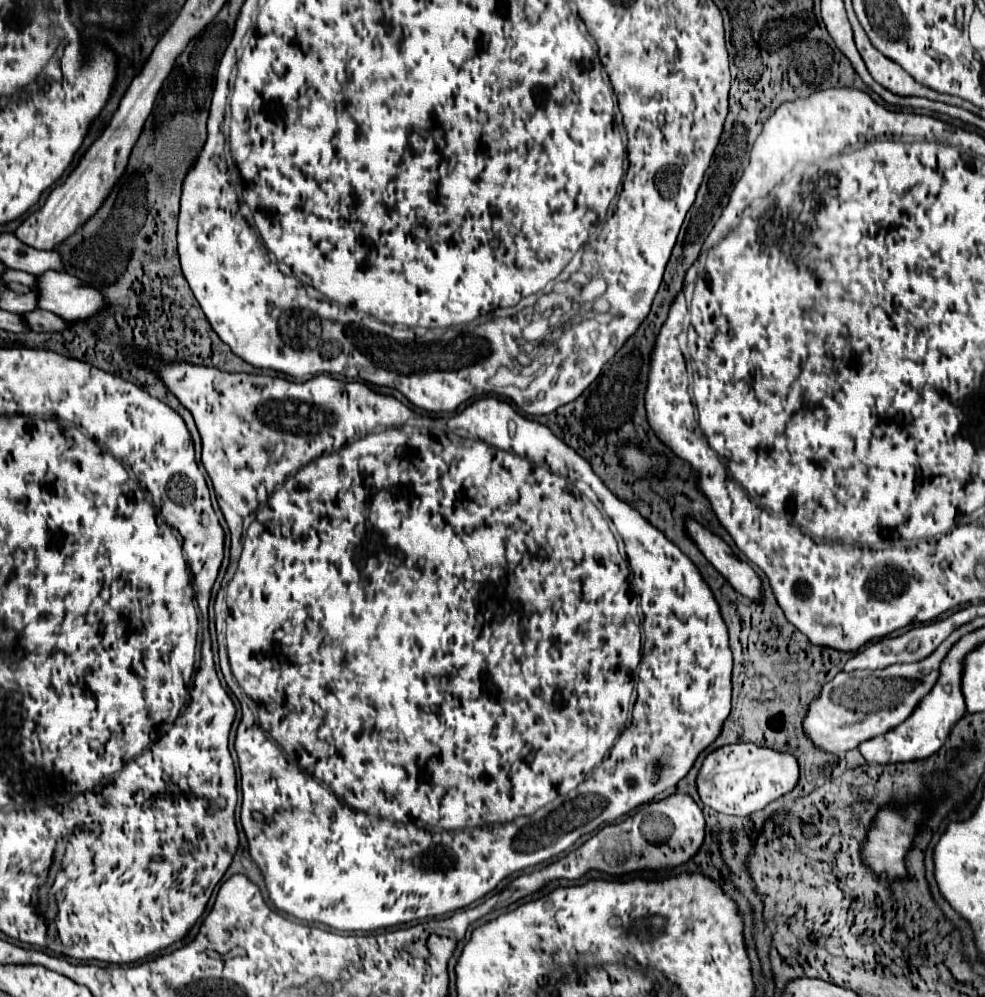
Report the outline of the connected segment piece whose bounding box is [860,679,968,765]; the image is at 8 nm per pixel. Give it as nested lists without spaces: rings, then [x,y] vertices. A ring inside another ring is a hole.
[[[958,679],[958,689],[950,689],[950,693],[928,693],[922,699],[922,705],[918,705],[918,709],[914,711],[914,717],[908,717],[908,721],[888,731],[886,735],[878,735],[870,741],[864,741],[860,745],[860,753],[868,763],[878,763],[878,765],[926,759],[944,745],[944,741],[950,735],[950,729],[962,717],[966,717],[966,713],[968,711],[962,697],[962,679]]]

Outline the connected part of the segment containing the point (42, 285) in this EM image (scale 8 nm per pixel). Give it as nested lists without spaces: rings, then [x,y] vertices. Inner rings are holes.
[[[58,271],[38,275],[40,301],[38,307],[58,313],[66,321],[86,321],[100,309],[106,309],[104,295],[78,277]]]

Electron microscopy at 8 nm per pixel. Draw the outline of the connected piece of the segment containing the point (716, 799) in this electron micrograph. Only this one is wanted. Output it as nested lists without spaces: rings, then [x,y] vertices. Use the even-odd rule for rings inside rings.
[[[754,743],[724,745],[706,755],[698,773],[698,793],[704,805],[724,815],[746,817],[790,793],[800,779],[798,759],[790,751],[776,751]]]

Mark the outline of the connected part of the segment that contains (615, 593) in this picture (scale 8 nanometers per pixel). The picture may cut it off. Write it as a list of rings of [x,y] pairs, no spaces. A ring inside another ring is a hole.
[[[162,363],[160,377],[196,419],[202,435],[202,463],[212,479],[218,507],[230,525],[230,565],[216,597],[216,615],[220,611],[220,601],[228,595],[226,643],[232,675],[258,707],[256,719],[254,709],[242,705],[242,719],[234,741],[244,793],[240,819],[248,837],[250,855],[264,875],[272,903],[280,911],[308,923],[324,923],[332,929],[356,933],[446,915],[468,907],[488,895],[504,877],[560,855],[570,849],[580,835],[652,801],[664,789],[676,787],[692,769],[696,757],[720,735],[730,713],[732,651],[728,647],[728,629],[720,615],[720,607],[698,567],[634,507],[614,497],[582,455],[564,445],[548,427],[516,413],[508,401],[482,397],[460,415],[452,417],[452,429],[432,433],[406,425],[414,415],[412,409],[394,395],[378,393],[360,381],[346,383],[322,375],[304,383],[292,383],[282,377],[226,373],[216,367],[186,363]],[[576,481],[590,483],[592,491],[602,501],[624,541],[626,559],[620,555],[606,519],[598,507],[576,489]],[[250,513],[256,515],[246,529],[242,545],[242,523]],[[636,669],[638,699],[632,721],[626,725]],[[544,689],[552,691],[552,695],[560,693],[564,701],[558,705]],[[386,707],[390,707],[394,715],[390,715],[384,725],[392,725],[394,731],[376,729],[376,715]],[[578,795],[596,795],[594,799],[602,805],[600,813],[594,815],[592,821],[586,821],[586,829],[580,825],[566,835],[566,831],[554,831],[552,825],[534,823],[532,815],[536,811]]]

